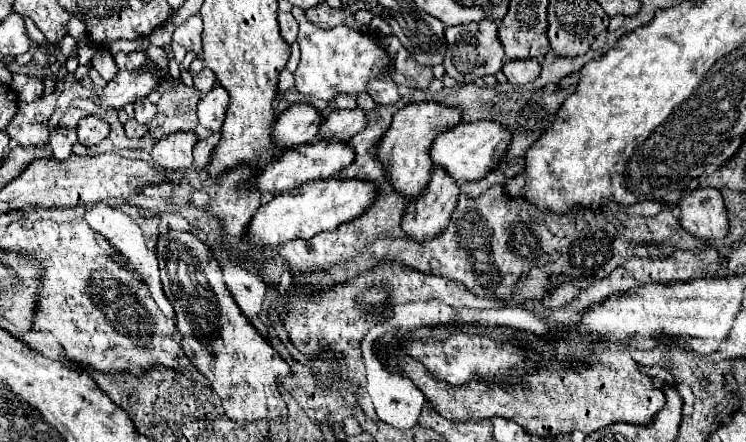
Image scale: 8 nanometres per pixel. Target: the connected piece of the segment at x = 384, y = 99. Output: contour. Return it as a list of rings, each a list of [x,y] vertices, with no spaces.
[[[374,79],[374,81],[370,81],[368,93],[370,93],[370,97],[372,97],[376,103],[380,103],[380,105],[388,105],[388,103],[394,105],[394,103],[398,103],[398,99],[400,99],[398,85],[396,85],[392,79],[384,79],[384,81]]]

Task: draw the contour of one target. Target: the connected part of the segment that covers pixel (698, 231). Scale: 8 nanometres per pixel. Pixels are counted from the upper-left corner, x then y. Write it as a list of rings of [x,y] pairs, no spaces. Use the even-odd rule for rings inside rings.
[[[696,189],[680,201],[680,225],[702,239],[722,239],[730,231],[722,193],[718,189]]]

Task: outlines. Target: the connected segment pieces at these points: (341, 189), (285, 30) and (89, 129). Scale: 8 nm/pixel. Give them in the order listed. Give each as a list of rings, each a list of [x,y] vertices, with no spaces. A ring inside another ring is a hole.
[[[334,177],[324,181],[310,181],[288,193],[278,193],[272,201],[260,205],[260,209],[254,213],[254,219],[246,227],[246,243],[254,247],[278,247],[294,239],[310,239],[316,233],[334,231],[340,223],[352,221],[362,215],[374,199],[374,185],[370,181],[340,181]]]
[[[278,11],[278,23],[280,23],[280,35],[282,35],[282,39],[292,45],[296,41],[296,33],[298,33],[296,19],[292,17],[292,13]]]
[[[94,115],[90,117],[84,117],[78,121],[78,127],[76,127],[76,133],[78,133],[78,143],[82,143],[84,147],[92,147],[92,145],[98,145],[104,137],[108,137],[108,131],[110,131],[110,125]]]

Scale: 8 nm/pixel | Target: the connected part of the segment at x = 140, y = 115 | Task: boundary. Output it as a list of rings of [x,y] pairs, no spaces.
[[[138,99],[134,105],[136,105],[136,115],[134,115],[134,119],[136,119],[138,123],[150,123],[150,119],[156,115],[156,105],[150,103],[148,99]]]

